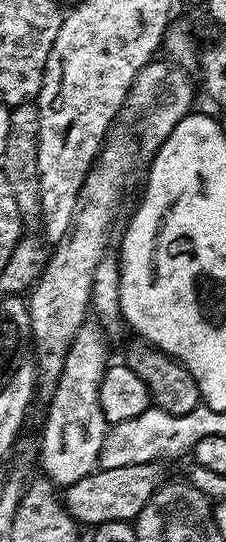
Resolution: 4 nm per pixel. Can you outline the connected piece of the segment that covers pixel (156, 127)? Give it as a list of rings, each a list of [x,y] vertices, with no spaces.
[[[154,58],[147,66],[143,66],[143,70],[139,70],[129,87],[121,113],[117,115],[105,143],[101,146],[97,161],[93,163],[93,169],[89,171],[79,190],[73,224],[69,227],[68,234],[48,255],[44,278],[36,281],[28,293],[31,352],[37,355],[36,387],[40,395],[42,392],[42,397],[52,396],[57,389],[67,350],[86,319],[91,304],[93,270],[106,253],[104,250],[105,242],[109,238],[109,226],[121,204],[121,195],[124,194],[133,171],[152,157],[157,147],[167,138],[167,134],[171,134],[171,130],[175,130],[178,122],[188,116],[194,107],[193,80],[189,76],[192,75],[186,69],[178,68],[165,58]]]

